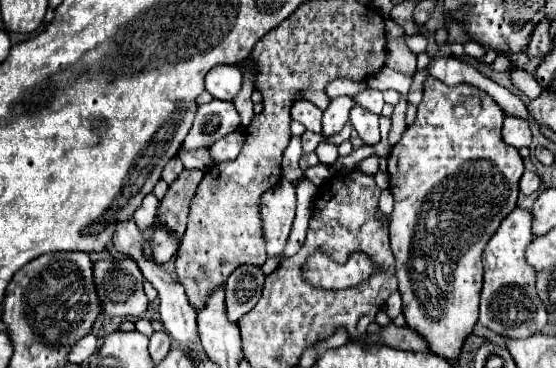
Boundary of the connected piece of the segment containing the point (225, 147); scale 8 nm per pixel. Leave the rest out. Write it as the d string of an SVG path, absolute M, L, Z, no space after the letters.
M237 129L235 133L231 133L231 135L215 141L215 145L209 147L211 161L213 161L213 163L233 161L233 159L241 153L243 141L245 141L245 131L243 131L243 129Z

